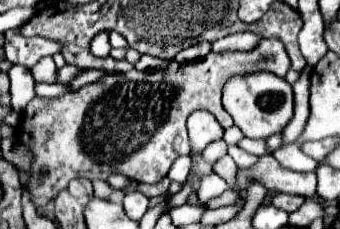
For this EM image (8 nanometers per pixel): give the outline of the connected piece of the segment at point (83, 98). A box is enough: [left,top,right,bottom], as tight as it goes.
[18,38,290,206]

